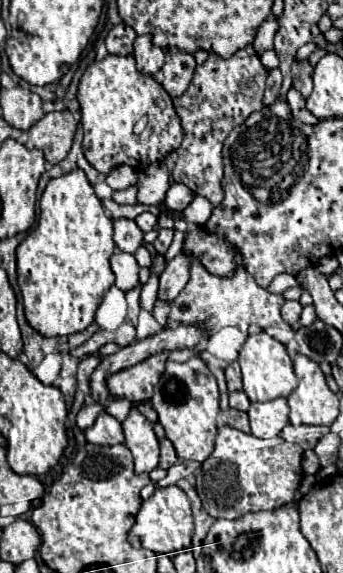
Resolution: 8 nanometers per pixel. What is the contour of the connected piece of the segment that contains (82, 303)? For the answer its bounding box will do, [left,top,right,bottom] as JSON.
[17,168,115,336]

